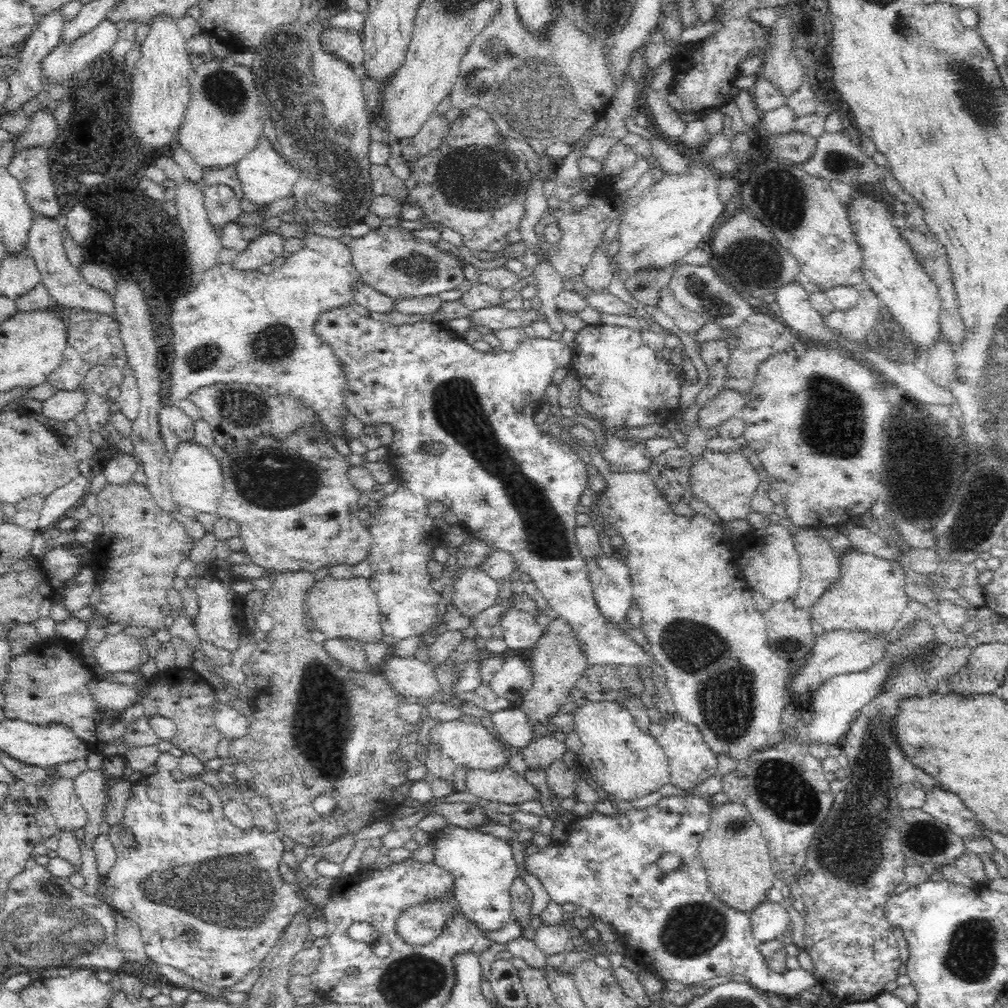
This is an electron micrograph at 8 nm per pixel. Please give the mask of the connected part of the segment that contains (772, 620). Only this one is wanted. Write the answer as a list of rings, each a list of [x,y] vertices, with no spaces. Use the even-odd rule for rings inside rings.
[[[788,599],[772,603],[770,609],[762,611],[761,614],[766,620],[767,647],[779,658],[796,664],[810,654],[810,650],[814,648],[814,638],[816,638],[812,632],[813,616],[810,609],[798,609],[794,607],[793,599]]]

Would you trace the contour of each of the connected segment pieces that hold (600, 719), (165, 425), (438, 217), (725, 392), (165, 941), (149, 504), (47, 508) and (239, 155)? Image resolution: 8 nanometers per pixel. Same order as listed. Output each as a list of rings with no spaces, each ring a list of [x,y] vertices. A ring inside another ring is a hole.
[[[589,702],[579,706],[573,715],[574,731],[582,741],[580,766],[595,787],[632,802],[671,782],[670,762],[656,737],[642,732],[632,714],[620,703]]]
[[[163,405],[158,415],[160,437],[172,456],[179,444],[193,440],[196,423],[174,405]]]
[[[476,107],[464,109],[460,116],[452,121],[448,137],[439,148],[428,152],[426,156],[416,158],[416,162],[407,164],[410,176],[404,180],[407,190],[404,204],[418,205],[422,208],[422,224],[442,224],[461,234],[463,245],[472,251],[502,250],[507,244],[508,232],[518,229],[524,217],[526,194],[530,190],[532,180],[528,166],[502,145],[502,137],[496,122],[485,110]]]
[[[720,389],[712,400],[701,407],[699,411],[698,427],[711,429],[726,420],[739,415],[740,411],[748,404],[748,393],[738,393],[732,389]]]
[[[161,752],[157,762],[155,763],[158,772],[152,775],[145,775],[140,778],[137,783],[133,783],[130,793],[130,798],[127,800],[126,808],[124,808],[123,820],[118,824],[110,826],[107,838],[114,846],[117,857],[115,863],[105,875],[105,887],[107,893],[112,897],[113,908],[119,913],[138,923],[141,930],[142,941],[146,956],[150,960],[158,964],[168,964],[174,966],[178,970],[182,970],[186,974],[198,978],[202,983],[218,988],[228,988],[240,982],[251,970],[256,966],[261,966],[261,962],[266,958],[268,951],[276,944],[276,941],[281,937],[282,931],[288,926],[288,923],[298,914],[301,909],[302,900],[297,896],[296,887],[292,886],[280,877],[278,871],[278,863],[281,862],[281,856],[284,850],[282,843],[282,835],[280,833],[263,832],[259,827],[252,827],[248,830],[242,830],[238,826],[232,824],[223,815],[223,806],[221,798],[218,795],[218,788],[210,786],[202,782],[199,778],[185,778],[181,781],[174,779],[170,772],[179,769],[179,758],[175,758],[169,752]],[[200,794],[208,802],[210,809],[202,811],[195,809],[190,804],[192,795]],[[124,823],[136,837],[136,846],[128,848],[122,844],[119,834],[121,824]]]
[[[143,478],[135,479],[126,486],[107,483],[98,494],[98,504],[98,515],[102,517],[104,526],[102,534],[98,535],[97,545],[91,552],[96,582],[100,587],[99,601],[93,608],[94,611],[100,613],[105,621],[110,619],[126,627],[164,629],[165,618],[173,610],[166,594],[172,588],[176,567],[182,560],[189,558],[195,540],[188,535],[182,522],[158,508],[154,497],[150,496],[148,486],[144,485]]]
[[[78,475],[71,480],[66,486],[57,488],[52,494],[45,497],[37,532],[42,532],[50,526],[56,525],[62,516],[83,499],[91,484],[90,476]]]
[[[209,57],[206,62],[193,69],[189,81],[191,92],[190,104],[186,107],[184,120],[179,130],[180,146],[182,146],[202,167],[204,173],[238,164],[242,158],[256,148],[257,141],[262,136],[266,112],[260,104],[255,78],[251,67],[236,64],[233,60]]]

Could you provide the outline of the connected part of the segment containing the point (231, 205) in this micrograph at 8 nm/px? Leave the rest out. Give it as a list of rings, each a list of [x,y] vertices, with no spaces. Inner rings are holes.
[[[226,184],[208,186],[203,191],[203,200],[209,222],[216,232],[226,225],[236,224],[243,212],[236,194]]]

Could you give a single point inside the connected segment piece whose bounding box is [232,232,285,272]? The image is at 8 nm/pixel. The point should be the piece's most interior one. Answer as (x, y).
(263, 249)

